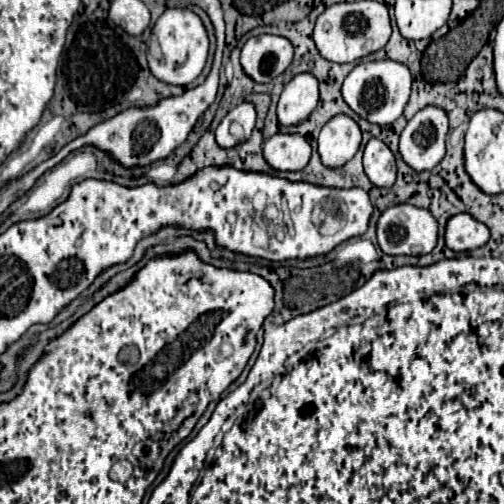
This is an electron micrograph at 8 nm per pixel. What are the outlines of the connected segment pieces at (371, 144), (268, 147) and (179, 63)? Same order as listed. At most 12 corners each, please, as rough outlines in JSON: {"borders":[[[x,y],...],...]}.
{"borders":[[[371,138],[363,154],[365,174],[375,186],[391,188],[395,156]],[[277,132],[263,154],[275,170],[303,170],[311,144],[301,134]],[[189,8],[153,24],[147,60],[161,82],[187,86],[209,54]]]}

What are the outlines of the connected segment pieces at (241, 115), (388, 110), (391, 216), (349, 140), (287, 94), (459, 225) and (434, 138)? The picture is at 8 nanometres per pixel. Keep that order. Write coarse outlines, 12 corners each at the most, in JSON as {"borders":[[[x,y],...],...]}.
{"borders":[[[253,102],[237,104],[215,130],[219,146],[245,142],[255,128]],[[395,60],[357,64],[345,102],[365,120],[393,124],[411,72]],[[389,206],[377,240],[385,254],[423,256],[437,244],[425,208]],[[337,114],[317,142],[323,164],[337,168],[359,150],[361,128]],[[295,74],[283,88],[277,116],[303,122],[319,102],[313,74]],[[469,212],[445,226],[445,244],[455,252],[475,250],[489,240],[489,228]],[[421,108],[399,140],[417,172],[445,156],[447,112]]]}

